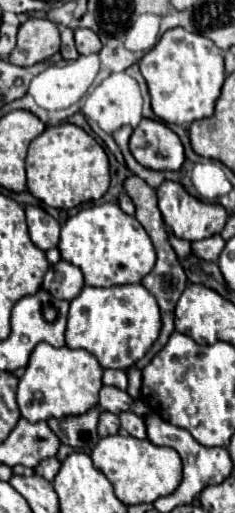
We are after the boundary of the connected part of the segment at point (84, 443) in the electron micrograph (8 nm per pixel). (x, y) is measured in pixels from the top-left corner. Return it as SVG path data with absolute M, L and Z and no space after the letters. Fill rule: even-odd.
M91 408L89 412L81 416L65 416L65 418L51 418L47 424L55 432L55 436L61 440L61 444L67 444L77 450L91 454L91 450L99 442L97 434L97 420L99 420L99 410Z

